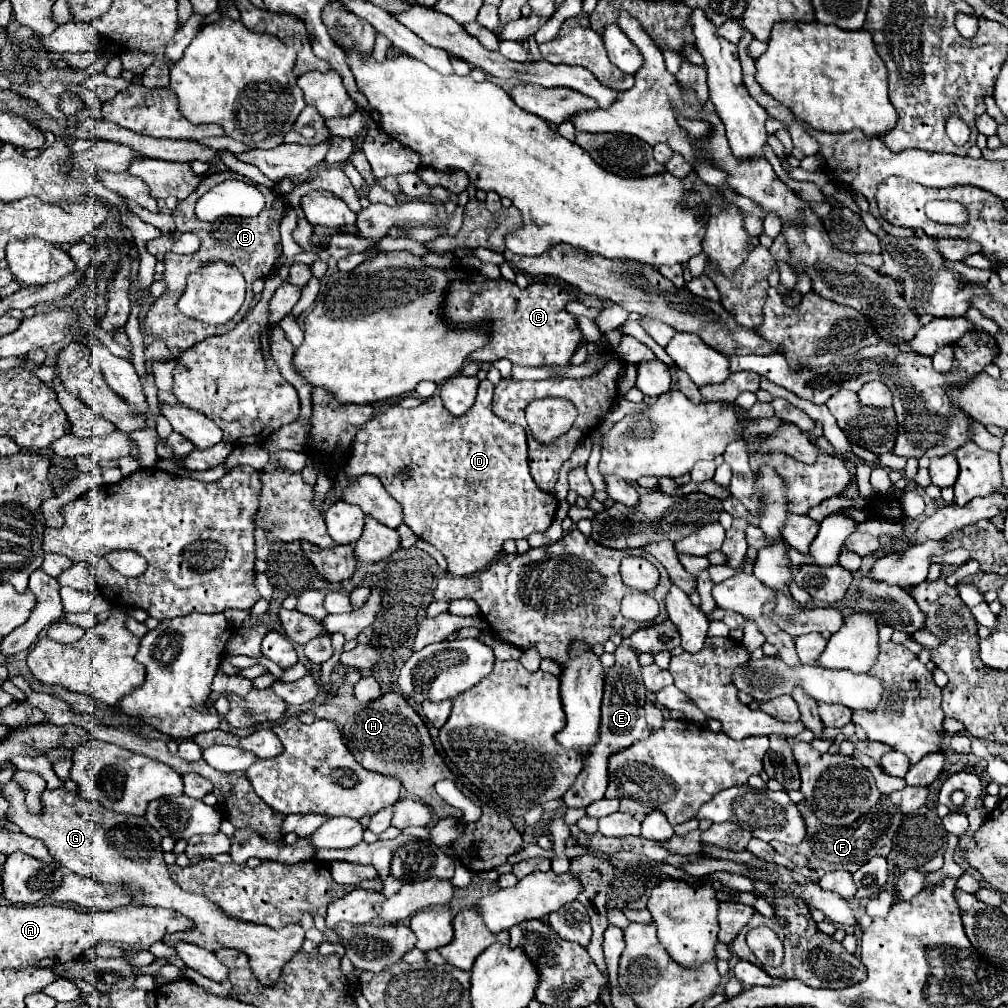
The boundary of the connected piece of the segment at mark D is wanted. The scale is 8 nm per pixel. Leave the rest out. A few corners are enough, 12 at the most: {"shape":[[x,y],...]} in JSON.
{"shape":[[479,385],[357,431],[337,499],[379,477],[457,577],[547,531],[525,429]]}

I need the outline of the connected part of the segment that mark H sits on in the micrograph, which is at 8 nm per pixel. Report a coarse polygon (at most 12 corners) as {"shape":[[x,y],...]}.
{"shape":[[347,673],[321,719],[365,769],[399,777],[441,819],[453,779],[423,719],[399,693],[367,705]]}

